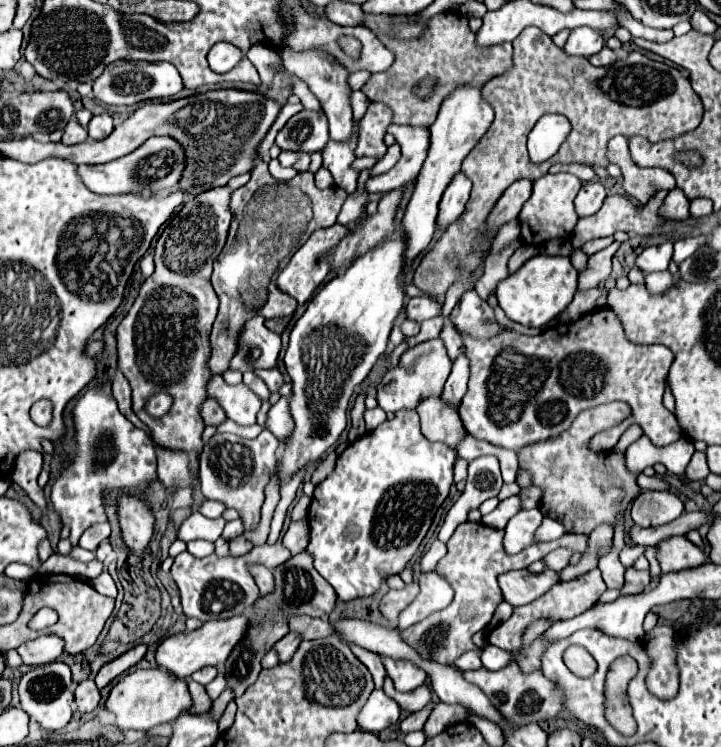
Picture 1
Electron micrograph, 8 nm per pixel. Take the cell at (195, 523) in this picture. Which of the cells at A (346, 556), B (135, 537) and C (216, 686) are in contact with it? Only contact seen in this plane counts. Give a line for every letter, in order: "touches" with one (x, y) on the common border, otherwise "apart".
A: apart
B: apart
C: apart

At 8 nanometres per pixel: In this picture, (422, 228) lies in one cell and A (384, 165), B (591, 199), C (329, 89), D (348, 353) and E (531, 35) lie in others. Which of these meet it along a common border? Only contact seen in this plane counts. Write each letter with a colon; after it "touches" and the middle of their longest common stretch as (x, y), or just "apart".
A: apart
B: apart
C: apart
D: touches (405, 243)
E: touches (487, 128)

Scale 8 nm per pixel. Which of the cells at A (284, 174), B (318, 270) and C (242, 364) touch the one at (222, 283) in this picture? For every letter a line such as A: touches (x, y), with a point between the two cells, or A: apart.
A: touches (276, 179)
B: touches (291, 258)
C: touches (240, 335)

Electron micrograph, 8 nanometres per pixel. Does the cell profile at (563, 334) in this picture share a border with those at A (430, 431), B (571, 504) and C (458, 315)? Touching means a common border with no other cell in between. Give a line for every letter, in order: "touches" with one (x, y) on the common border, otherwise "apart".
A: touches (460, 419)
B: touches (577, 416)
C: touches (482, 338)

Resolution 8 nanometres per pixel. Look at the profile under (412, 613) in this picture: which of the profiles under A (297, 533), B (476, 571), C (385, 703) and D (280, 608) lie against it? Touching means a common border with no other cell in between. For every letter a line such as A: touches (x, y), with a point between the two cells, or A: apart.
A: apart
B: touches (434, 611)
C: apart
D: apart

